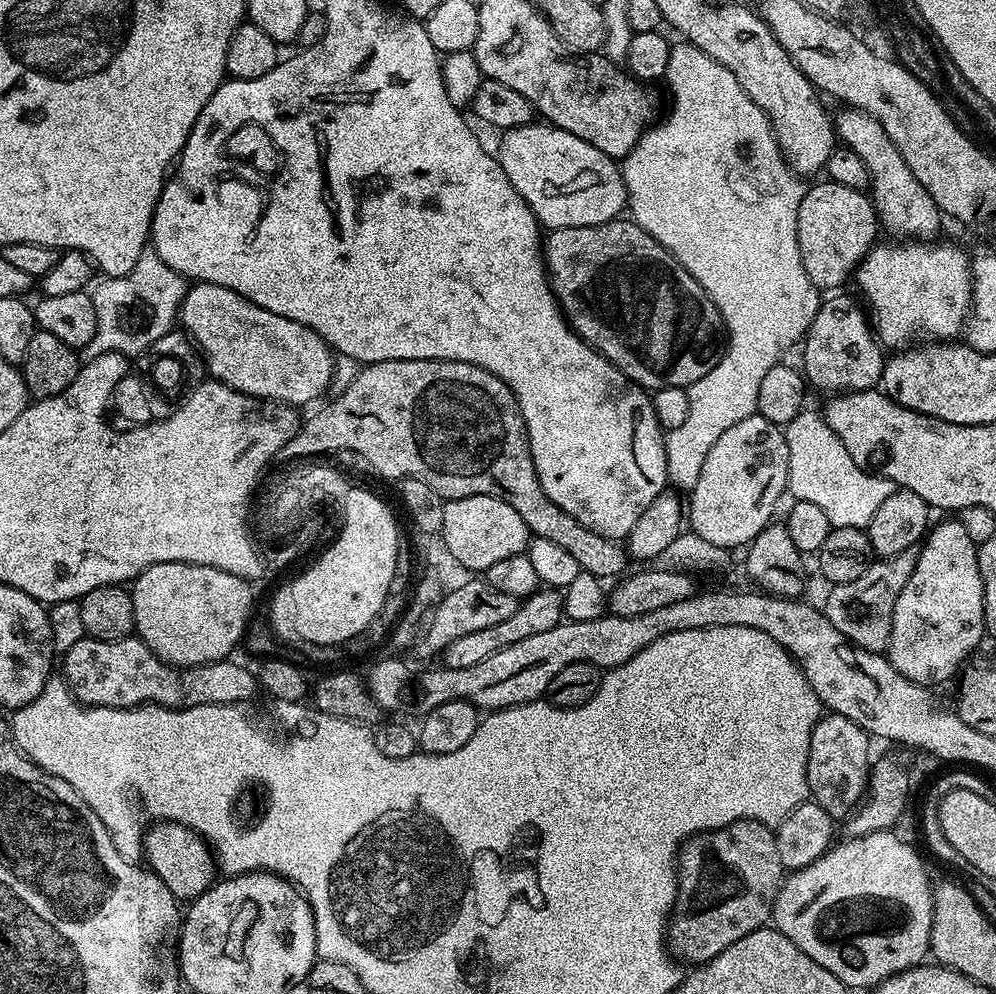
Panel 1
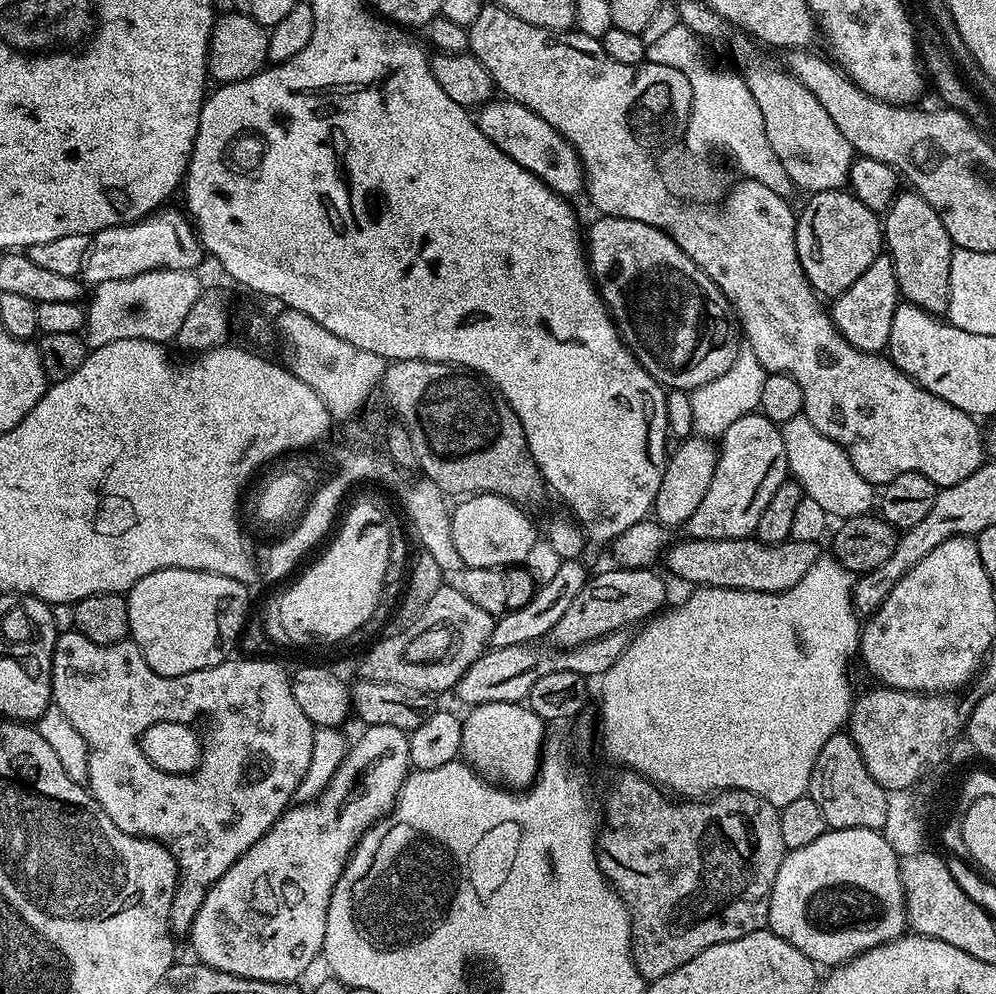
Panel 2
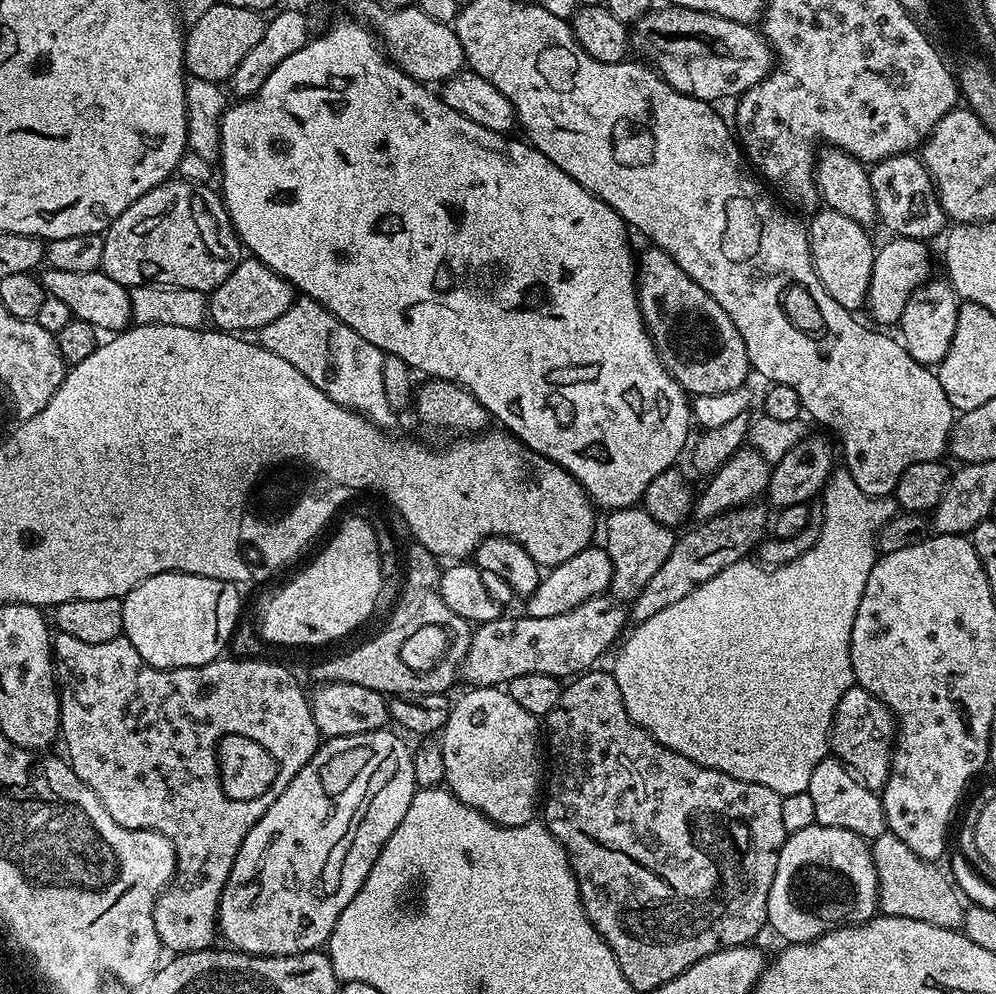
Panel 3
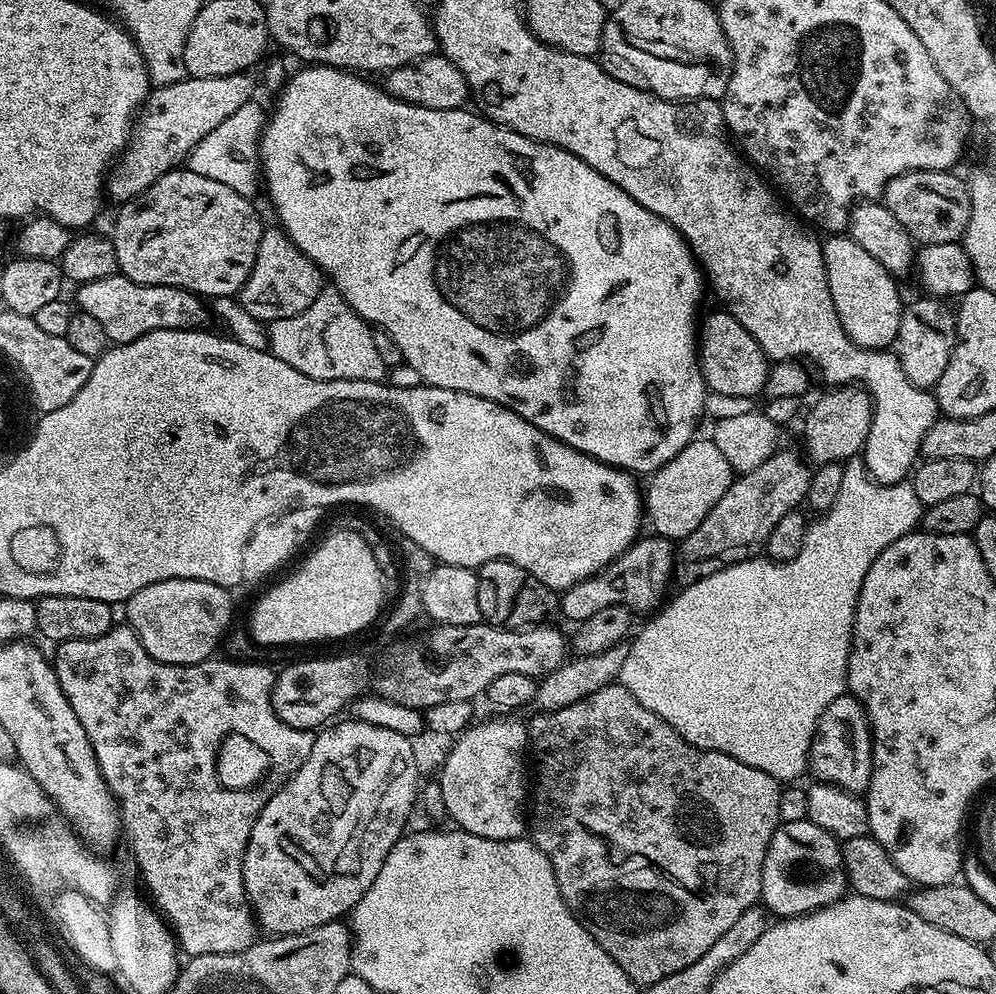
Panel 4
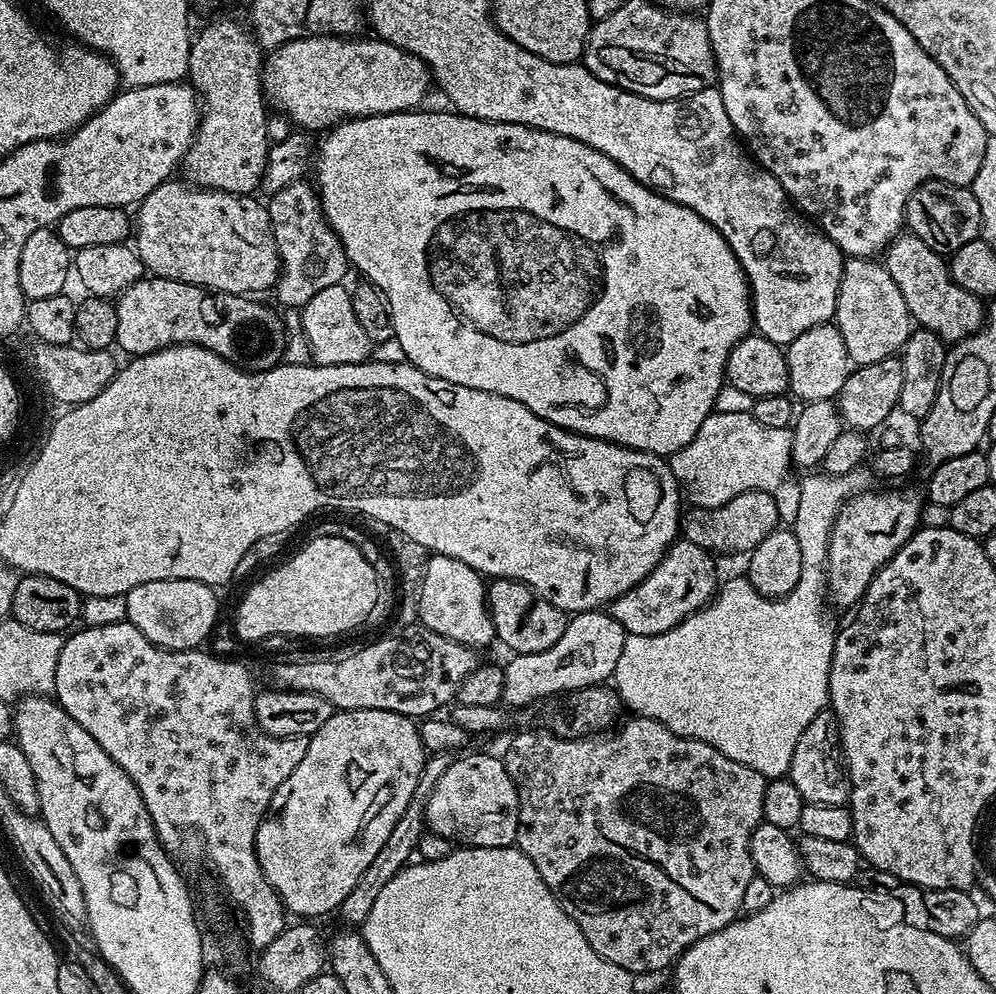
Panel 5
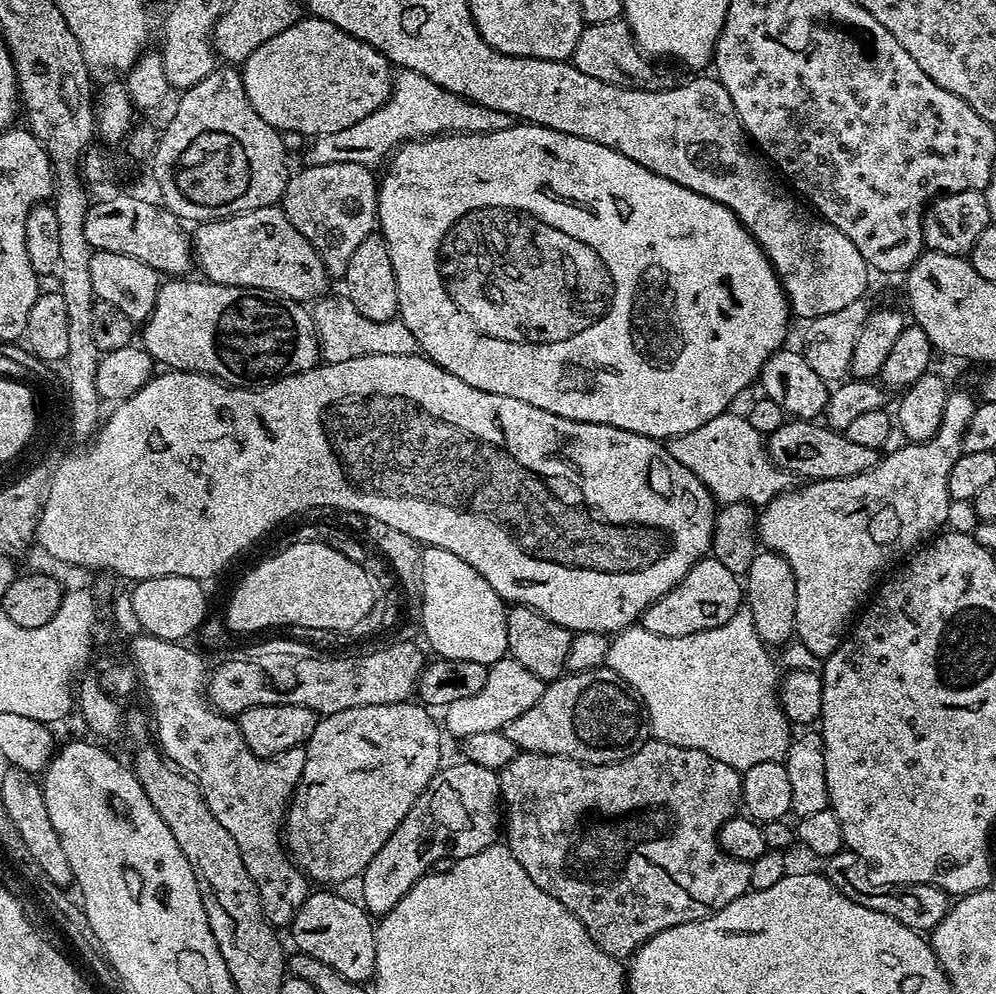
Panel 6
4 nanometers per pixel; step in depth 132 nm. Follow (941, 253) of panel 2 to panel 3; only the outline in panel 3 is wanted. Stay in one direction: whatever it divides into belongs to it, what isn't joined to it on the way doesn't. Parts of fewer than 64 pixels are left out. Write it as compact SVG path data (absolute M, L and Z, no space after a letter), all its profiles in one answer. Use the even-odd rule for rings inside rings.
M929 278L922 286L918 286L910 294L906 306L900 315L898 336L904 349L919 364L939 366L946 358L946 350L950 350L954 330L958 326L958 310L961 301L947 279Z

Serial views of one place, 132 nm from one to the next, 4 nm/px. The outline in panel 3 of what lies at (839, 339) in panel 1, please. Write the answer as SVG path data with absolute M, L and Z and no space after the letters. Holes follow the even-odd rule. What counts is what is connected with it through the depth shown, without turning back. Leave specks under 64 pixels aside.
M897 235L888 239L892 240L876 248L874 266L870 270L870 290L866 301L866 312L869 312L877 320L875 323L880 326L899 325L900 315L912 291L922 286L925 280L933 275L932 256L928 253L929 245L925 241Z

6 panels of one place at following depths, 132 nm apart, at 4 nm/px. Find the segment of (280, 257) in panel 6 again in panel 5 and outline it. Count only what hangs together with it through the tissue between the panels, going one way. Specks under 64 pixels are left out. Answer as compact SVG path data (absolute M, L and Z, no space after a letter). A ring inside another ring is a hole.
M169 178L140 201L134 212L134 247L140 261L153 276L170 278L187 284L198 284L214 292L229 292L235 296L260 294L275 289L280 279L281 263L274 242L272 223L267 207L256 201L255 195L236 196L232 192L216 192L198 188L183 179Z

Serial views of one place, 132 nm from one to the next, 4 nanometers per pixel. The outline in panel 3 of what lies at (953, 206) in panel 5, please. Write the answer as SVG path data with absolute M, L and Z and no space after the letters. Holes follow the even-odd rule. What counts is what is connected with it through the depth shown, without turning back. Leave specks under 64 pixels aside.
M901 154L880 160L871 165L868 177L879 223L884 223L889 233L928 242L931 236L939 237L945 231L946 217L940 199L936 197L936 188L919 155Z

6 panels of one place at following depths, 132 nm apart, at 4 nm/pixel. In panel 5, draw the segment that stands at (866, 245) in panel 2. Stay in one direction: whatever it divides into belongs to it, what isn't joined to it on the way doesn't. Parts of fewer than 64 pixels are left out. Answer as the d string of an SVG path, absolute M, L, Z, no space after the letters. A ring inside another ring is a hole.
M866 256L845 259L834 325L841 332L849 361L856 366L897 355L914 330L906 298L902 298L902 290L890 278L890 270L879 259Z

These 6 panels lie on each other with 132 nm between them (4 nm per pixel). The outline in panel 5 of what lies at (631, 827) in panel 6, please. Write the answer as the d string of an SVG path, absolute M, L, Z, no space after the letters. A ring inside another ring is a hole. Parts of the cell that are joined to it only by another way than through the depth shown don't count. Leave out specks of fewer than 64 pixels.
M645 716L628 719L632 720L625 719L609 736L580 734L569 738L557 736L551 730L520 732L509 742L508 749L502 752L502 759L510 778L516 783L520 803L515 847L526 854L530 862L534 862L534 870L542 874L542 882L546 882L562 910L566 910L566 914L578 922L582 934L586 934L586 942L590 942L590 946L594 946L606 962L614 962L614 966L622 966L622 970L639 974L671 969L681 954L694 946L694 942L722 930L737 919L742 906L742 893L746 891L746 886L750 886L754 875L748 847L752 831L764 818L762 798L766 794L769 777L758 774L758 770L750 770L750 766L742 766L742 762L734 762L734 758L726 758L726 754L714 750L714 746L706 742L674 734L657 720Z

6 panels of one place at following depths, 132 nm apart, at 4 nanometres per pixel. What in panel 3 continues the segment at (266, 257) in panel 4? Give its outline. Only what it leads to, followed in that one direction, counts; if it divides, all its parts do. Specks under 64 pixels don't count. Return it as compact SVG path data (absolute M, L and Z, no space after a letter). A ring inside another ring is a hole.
M244 258L238 267L209 293L207 299L207 315L210 322L219 331L242 334L246 330L260 331L275 318L284 314L296 299L295 288L287 279L278 275L272 268L255 258Z

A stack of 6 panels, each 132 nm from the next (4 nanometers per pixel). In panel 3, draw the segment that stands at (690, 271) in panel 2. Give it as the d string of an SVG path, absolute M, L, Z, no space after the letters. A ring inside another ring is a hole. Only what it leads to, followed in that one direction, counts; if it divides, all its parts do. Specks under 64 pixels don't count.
M645 248L638 256L640 316L664 369L693 397L744 388L750 377L746 342L730 322L730 314L670 254L660 248Z

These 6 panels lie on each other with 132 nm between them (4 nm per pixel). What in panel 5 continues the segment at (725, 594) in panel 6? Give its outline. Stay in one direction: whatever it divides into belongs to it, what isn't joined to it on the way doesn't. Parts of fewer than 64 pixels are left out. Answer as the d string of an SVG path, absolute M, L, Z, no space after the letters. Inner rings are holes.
M678 538L666 550L666 554L650 570L642 582L638 582L626 594L622 594L610 605L610 615L623 626L630 636L653 636L666 634L666 630L674 630L687 618L712 603L718 591L716 580L716 564L713 553L685 538Z

